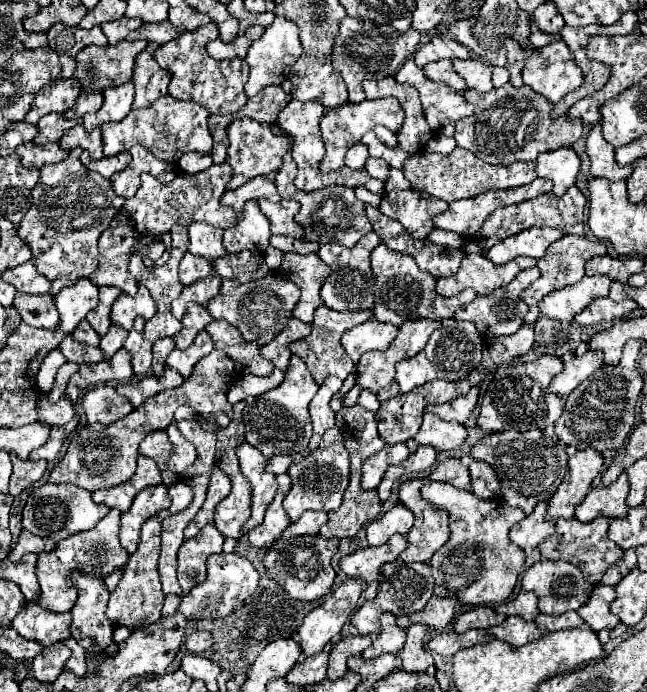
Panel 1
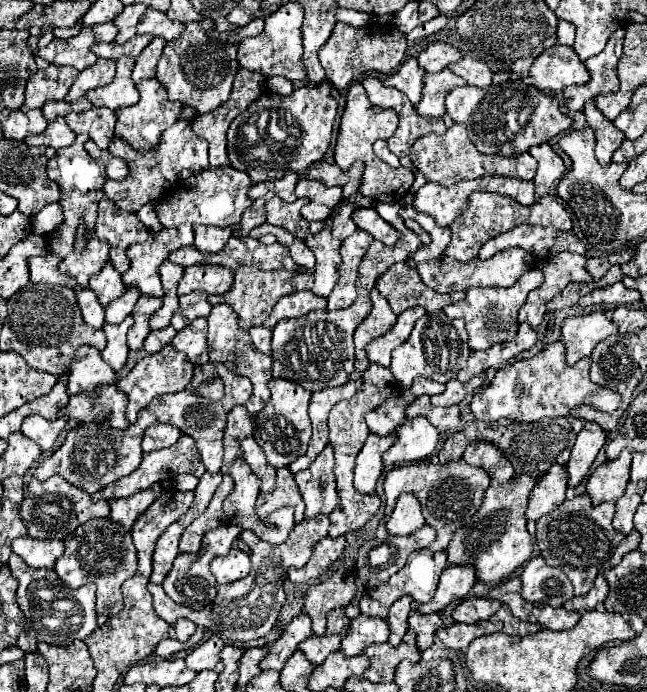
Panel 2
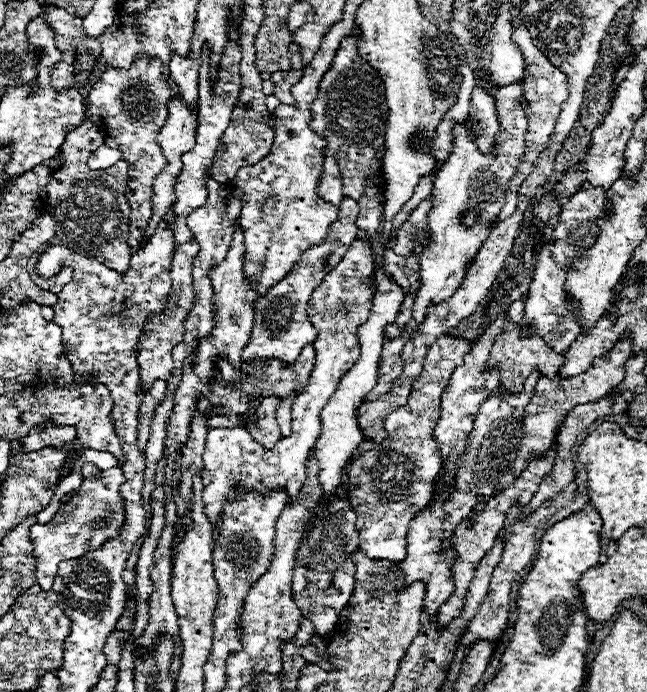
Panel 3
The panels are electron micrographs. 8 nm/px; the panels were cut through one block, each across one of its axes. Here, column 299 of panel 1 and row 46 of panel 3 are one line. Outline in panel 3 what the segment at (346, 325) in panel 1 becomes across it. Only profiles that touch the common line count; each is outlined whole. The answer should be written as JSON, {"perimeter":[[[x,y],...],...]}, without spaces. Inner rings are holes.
{"perimeter":[[[358,32],[350,38],[344,38],[330,70],[324,74],[318,98],[310,104],[312,110],[312,122],[310,128],[314,128],[318,134],[326,140],[326,156],[332,156],[338,160],[342,168],[342,180],[344,180],[344,196],[352,200],[360,200],[364,196],[366,186],[370,186],[370,176],[382,172],[382,162],[376,158],[376,152],[384,146],[386,136],[386,124],[388,124],[388,106],[384,96],[384,84],[378,78],[378,74],[366,64],[366,60],[358,58],[356,54],[356,42]]]}

